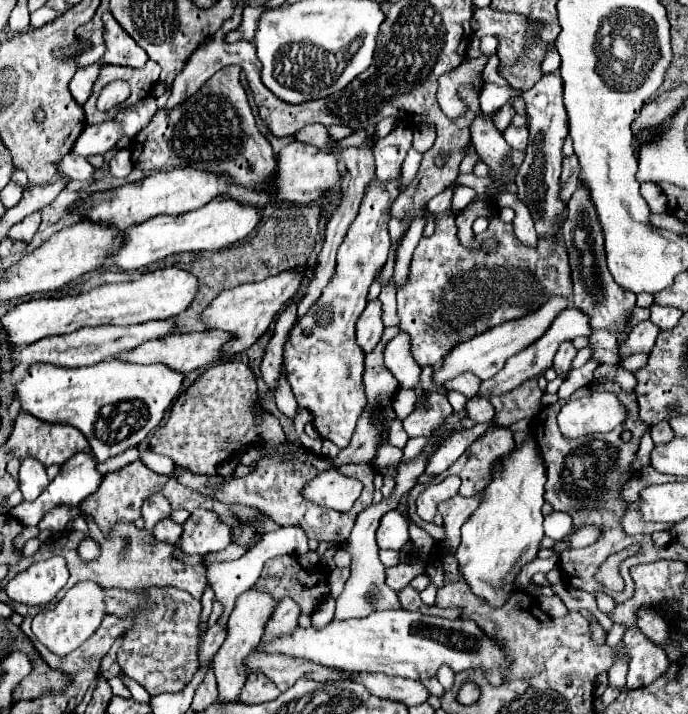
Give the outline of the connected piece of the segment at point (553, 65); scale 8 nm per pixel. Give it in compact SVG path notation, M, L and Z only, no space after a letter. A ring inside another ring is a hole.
M555 41L549 43L549 51L545 55L545 61L543 61L543 71L549 73L549 71L557 71L559 69L559 57L557 57L557 51L555 51Z

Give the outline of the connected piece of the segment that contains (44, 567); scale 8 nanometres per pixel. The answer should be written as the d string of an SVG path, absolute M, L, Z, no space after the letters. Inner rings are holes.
M55 555L47 561L31 565L13 579L9 579L5 585L5 593L11 601L29 607L43 607L55 599L55 595L65 587L67 579L69 571L65 559L61 555Z

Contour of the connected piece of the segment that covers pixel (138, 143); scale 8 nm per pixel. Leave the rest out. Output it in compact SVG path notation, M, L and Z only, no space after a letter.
M229 65L217 71L205 85L191 95L183 105L177 105L171 113L163 113L161 109L155 113L151 123L137 133L133 139L133 163L141 171L169 171L175 167L193 167L211 173L227 173L235 185L245 189L269 189L269 177L273 177L273 169L277 167L277 155L271 149L271 143L259 133L255 125L255 117L247 103L245 89L239 81L241 69L237 65Z

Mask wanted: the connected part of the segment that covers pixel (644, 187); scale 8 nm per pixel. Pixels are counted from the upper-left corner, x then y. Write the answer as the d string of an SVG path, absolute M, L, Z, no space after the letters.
M641 183L641 195L647 201L651 213L665 213L667 211L667 197L659 185Z

